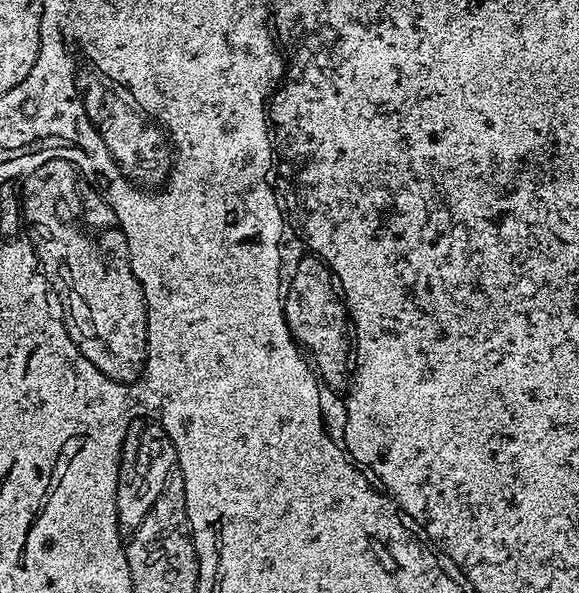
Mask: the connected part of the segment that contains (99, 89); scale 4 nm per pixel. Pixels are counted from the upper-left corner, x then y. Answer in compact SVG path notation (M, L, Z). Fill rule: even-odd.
M73 46L70 58L72 96L76 96L76 104L80 104L80 112L84 112L88 128L92 128L92 132L96 132L96 140L104 144L104 152L108 152L108 160L112 160L116 176L120 176L132 192L140 192L143 196L164 196L164 192L168 192L168 184L172 184L172 176L176 176L176 132L164 124L164 116L156 116L152 108L144 108L144 104L140 104L140 96L132 92L132 84L116 80L116 76L112 76L104 64L92 60L84 48Z

